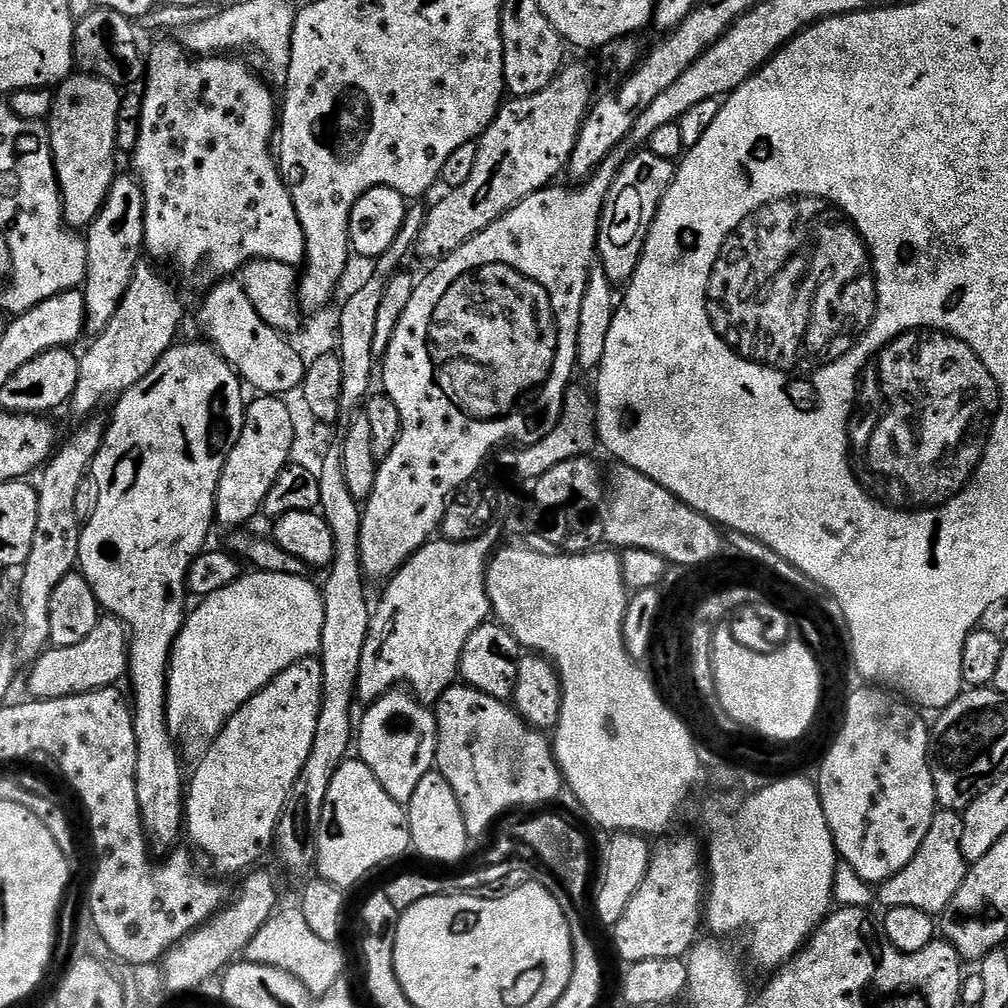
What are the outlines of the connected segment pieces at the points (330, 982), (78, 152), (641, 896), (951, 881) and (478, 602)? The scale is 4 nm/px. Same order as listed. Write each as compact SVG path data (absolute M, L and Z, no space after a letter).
M299 907L283 908L273 912L262 930L258 930L258 934L249 942L246 949L247 963L276 966L278 970L294 974L294 978L298 978L298 982L302 982L314 998L326 994L326 990L330 990L330 986L334 986L334 982L338 982L345 975L341 945L318 938L318 934L310 930L310 925Z
M73 74L55 89L52 97L52 112L46 121L48 141L52 147L52 157L56 167L56 177L60 183L60 196L64 200L64 222L72 230L84 230L95 220L113 180L118 175L116 169L116 127L120 124L121 89L114 87L97 76Z
M671 836L664 838L669 840L661 839L661 844L655 845L646 878L642 878L642 886L638 886L638 894L630 898L626 914L622 914L614 926L616 952L628 964L637 964L646 958L687 957L701 935L702 917L706 912L706 864L702 859L702 844L692 836Z
M951 810L937 811L930 822L930 830L926 830L926 838L922 838L922 846L918 846L918 854L914 854L910 863L903 870L898 870L894 878L879 885L879 903L881 900L885 909L914 906L914 910L933 914L945 912L970 871L968 860L962 854L963 833L964 818L961 813Z
M492 528L486 529L481 536L476 534L467 540L433 539L418 549L383 585L384 597L374 604L356 687L357 697L364 700L365 705L401 686L412 684L408 685L411 691L423 703L432 706L447 688L457 683L462 650L470 634L474 634L474 630L478 630L478 626L486 623L490 616L486 569L497 544L498 532Z

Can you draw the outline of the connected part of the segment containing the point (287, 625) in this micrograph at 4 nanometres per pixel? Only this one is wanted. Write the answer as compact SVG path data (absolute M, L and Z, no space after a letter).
M252 570L241 575L230 586L203 597L196 609L187 613L184 629L172 643L172 658L168 661L168 730L178 741L183 755L199 761L208 753L208 746L230 718L258 690L262 690L282 670L294 662L315 657L322 642L324 621L324 594L304 576L291 576L281 572Z

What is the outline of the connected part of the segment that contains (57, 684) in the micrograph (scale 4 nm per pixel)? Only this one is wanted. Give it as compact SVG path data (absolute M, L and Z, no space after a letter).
M101 615L99 622L75 646L47 647L27 669L28 693L34 700L53 700L119 685L128 674L130 633L116 616Z

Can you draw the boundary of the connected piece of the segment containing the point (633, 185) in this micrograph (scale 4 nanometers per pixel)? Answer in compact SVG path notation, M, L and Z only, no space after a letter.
M647 150L637 152L640 152L637 156L636 153L629 155L624 161L612 189L608 191L604 212L600 215L600 233L596 236L599 263L616 286L627 285L636 273L656 211L676 177L677 165L673 161L658 158L658 154Z

